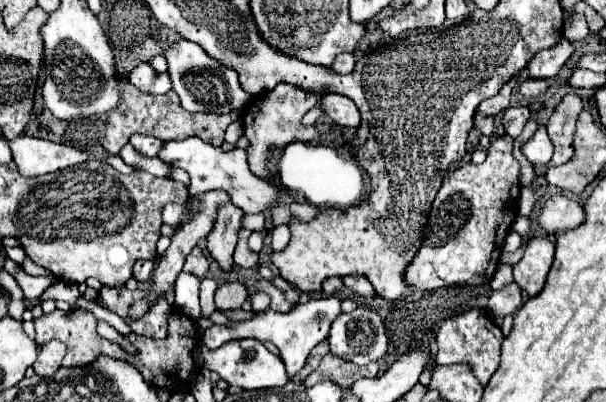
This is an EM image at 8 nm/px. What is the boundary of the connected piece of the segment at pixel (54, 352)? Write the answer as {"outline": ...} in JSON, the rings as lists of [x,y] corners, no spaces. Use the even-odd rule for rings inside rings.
{"outline":[[[49,341],[43,347],[39,347],[39,359],[33,365],[35,373],[41,377],[53,375],[61,367],[65,351],[67,351],[67,347],[61,341]]]}

